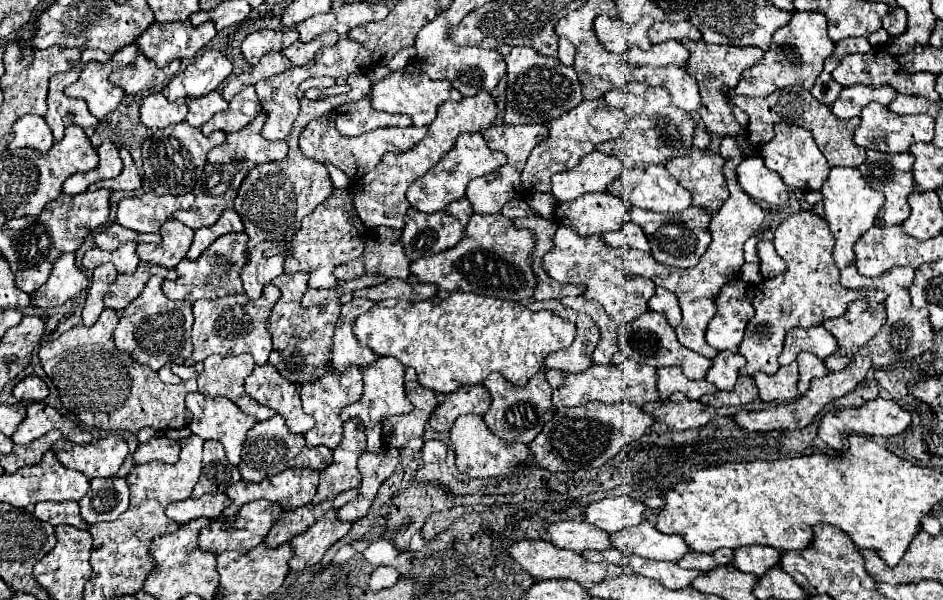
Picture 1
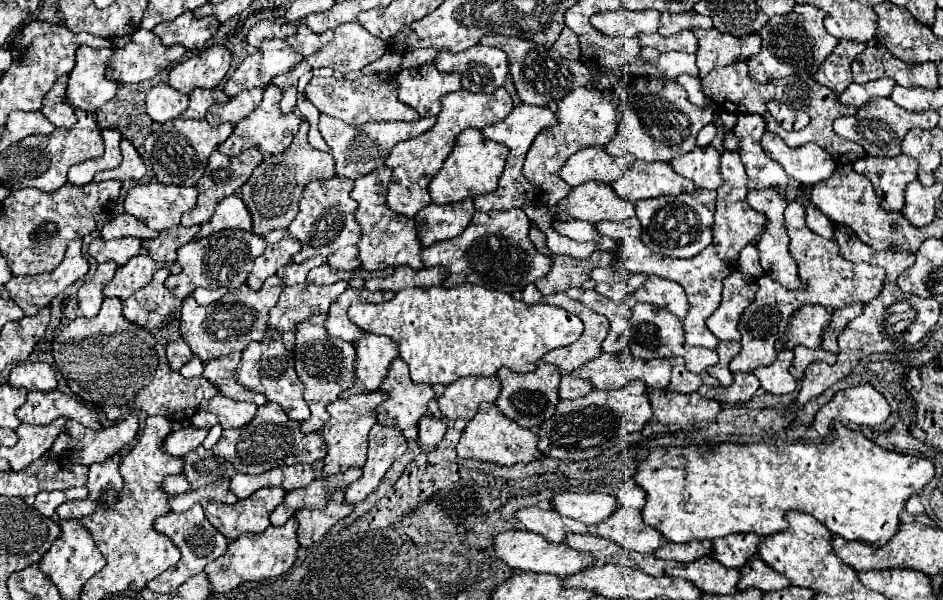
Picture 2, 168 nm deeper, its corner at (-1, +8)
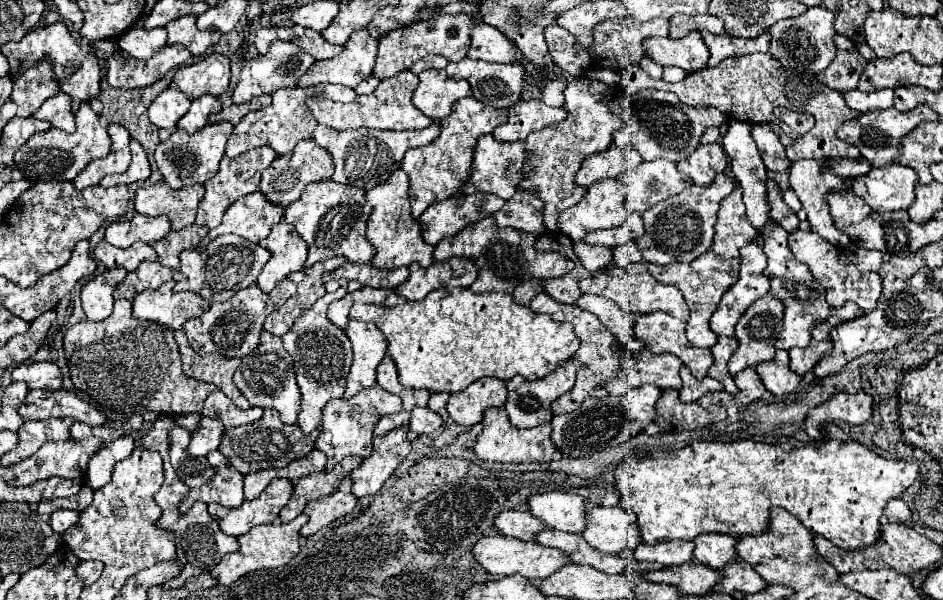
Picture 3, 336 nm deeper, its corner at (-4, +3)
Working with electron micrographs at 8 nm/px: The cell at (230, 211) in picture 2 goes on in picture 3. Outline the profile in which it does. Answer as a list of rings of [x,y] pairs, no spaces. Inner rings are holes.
[[[259,191],[249,193],[227,207],[221,223],[207,233],[207,241],[223,233],[235,233],[251,243],[259,243],[271,231],[271,225],[279,223],[283,211],[283,207],[271,205]]]

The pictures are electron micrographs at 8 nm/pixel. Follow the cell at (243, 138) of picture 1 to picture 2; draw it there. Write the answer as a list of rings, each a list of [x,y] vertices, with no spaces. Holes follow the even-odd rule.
[[[270,84],[268,88],[264,88],[264,100],[262,100],[262,104],[234,126],[232,136],[224,144],[220,144],[218,150],[222,154],[228,154],[228,156],[230,154],[240,154],[240,152],[244,152],[248,148],[258,148],[264,154],[284,152],[292,144],[292,138],[296,136],[302,118],[298,114],[294,114],[294,112],[290,112],[290,114],[284,116],[282,110],[280,110],[280,98],[282,98],[282,90],[278,86]]]

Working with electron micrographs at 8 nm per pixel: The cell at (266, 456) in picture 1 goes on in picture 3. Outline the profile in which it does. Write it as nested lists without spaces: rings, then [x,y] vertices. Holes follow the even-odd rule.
[[[265,409],[259,421],[223,431],[223,441],[219,445],[219,451],[227,457],[229,467],[237,469],[241,475],[247,475],[259,469],[283,469],[291,461],[307,457],[307,453],[311,453],[311,449],[315,447],[317,435],[319,431],[313,431],[311,435],[305,437],[297,425],[283,425],[275,409]]]

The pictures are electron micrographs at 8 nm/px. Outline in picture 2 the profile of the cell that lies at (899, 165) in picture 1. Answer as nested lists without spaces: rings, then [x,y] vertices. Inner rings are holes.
[[[864,156],[856,160],[854,170],[866,176],[876,194],[880,196],[880,206],[888,212],[900,212],[904,208],[904,190],[908,182],[916,180],[918,164],[910,156],[896,156],[896,158],[874,158]]]

